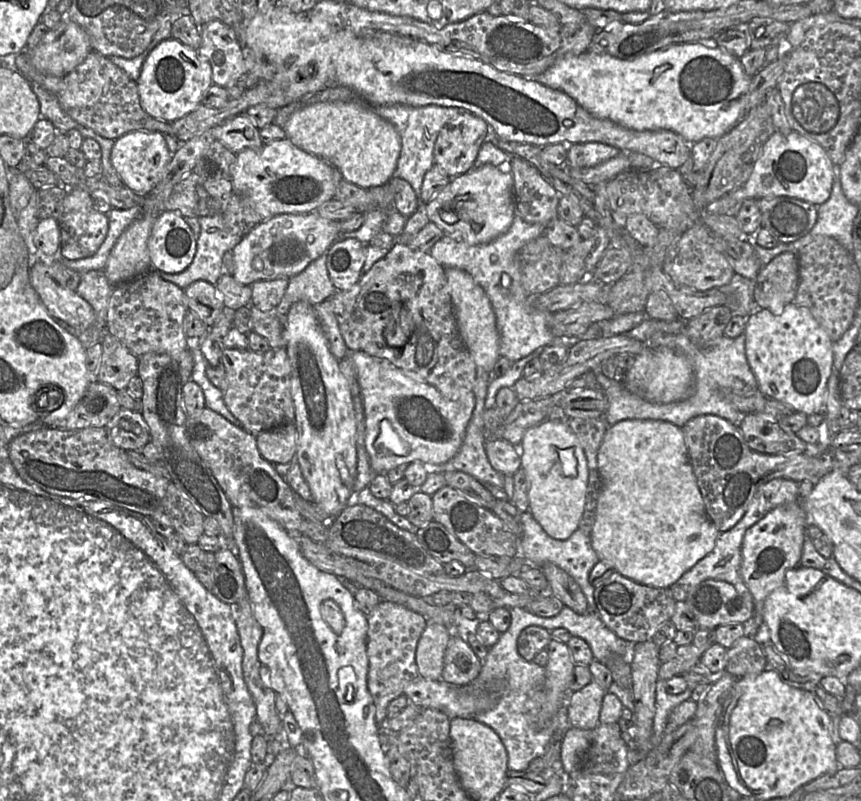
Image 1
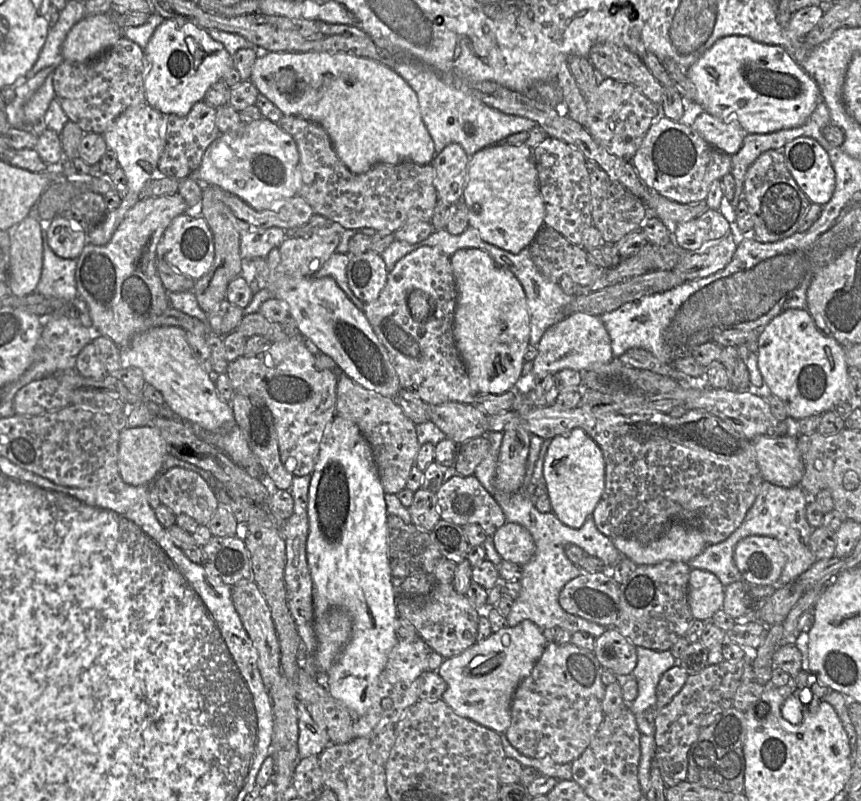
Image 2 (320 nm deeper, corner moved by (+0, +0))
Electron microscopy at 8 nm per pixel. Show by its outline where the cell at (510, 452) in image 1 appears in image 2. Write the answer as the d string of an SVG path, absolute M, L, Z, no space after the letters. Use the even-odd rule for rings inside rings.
M446 402L428 405L428 417L446 437L456 444L486 435L489 431L488 415L472 404Z

